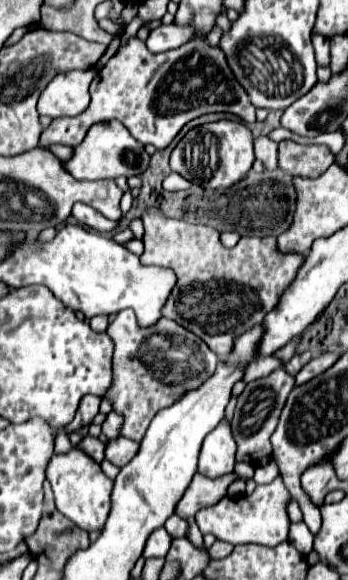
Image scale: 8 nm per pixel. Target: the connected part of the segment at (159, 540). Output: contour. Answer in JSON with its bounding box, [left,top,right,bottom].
[142,527,172,559]

